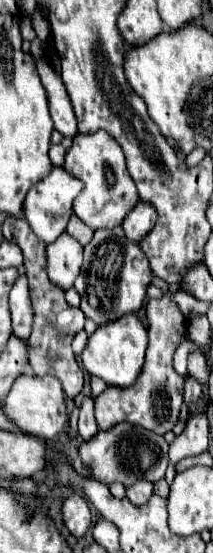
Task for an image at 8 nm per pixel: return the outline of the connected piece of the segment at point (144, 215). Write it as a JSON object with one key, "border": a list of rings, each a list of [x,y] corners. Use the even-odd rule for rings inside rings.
{"border":[[[139,201],[135,205],[135,211],[131,211],[131,215],[127,215],[127,219],[123,221],[123,231],[131,243],[139,243],[153,229],[155,221],[157,221],[155,209]]]}

